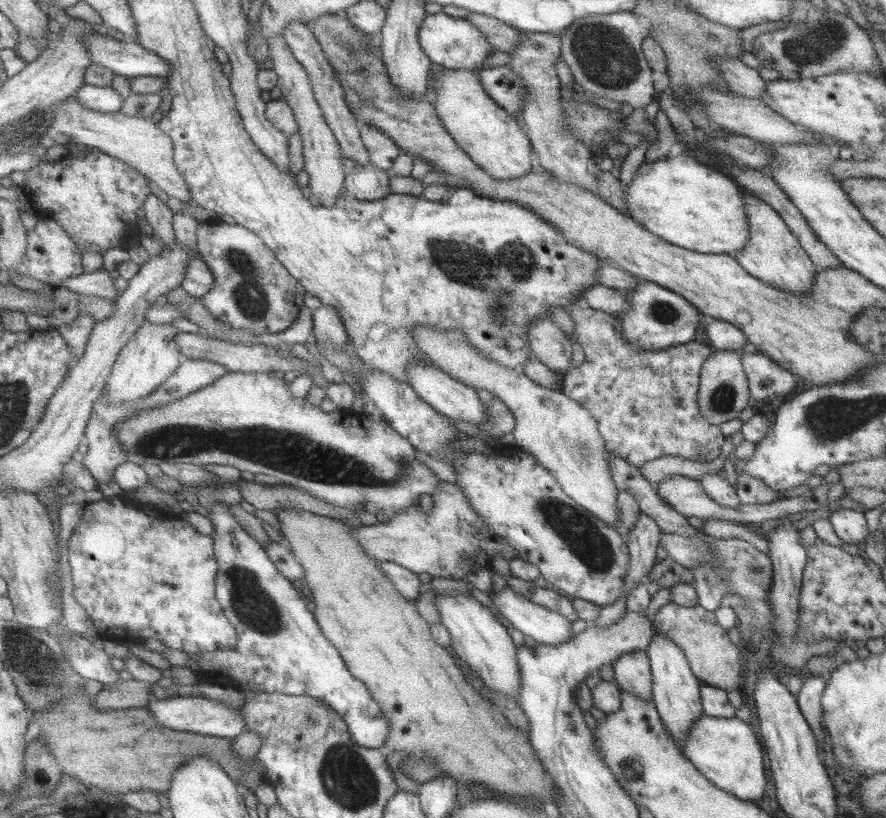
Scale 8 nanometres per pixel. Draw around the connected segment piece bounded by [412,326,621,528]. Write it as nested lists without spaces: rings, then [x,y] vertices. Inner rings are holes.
[[[417,326],[412,332],[421,353],[431,358],[439,369],[466,386],[477,390],[489,390],[497,394],[517,417],[514,430],[516,446],[529,452],[547,470],[551,471],[563,490],[581,503],[585,510],[606,522],[609,526],[621,521],[617,506],[616,484],[612,480],[608,454],[604,440],[599,434],[596,419],[580,402],[569,398],[563,390],[540,386],[520,370],[510,370],[495,360],[485,357],[469,340],[463,330],[434,330]]]

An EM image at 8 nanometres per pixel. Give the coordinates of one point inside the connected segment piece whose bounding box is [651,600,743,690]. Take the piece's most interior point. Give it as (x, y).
(713, 659)

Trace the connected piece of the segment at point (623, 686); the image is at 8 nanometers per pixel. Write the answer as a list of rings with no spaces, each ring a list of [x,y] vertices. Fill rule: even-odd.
[[[644,650],[622,654],[612,664],[613,681],[619,690],[629,692],[641,699],[651,699],[651,670]]]

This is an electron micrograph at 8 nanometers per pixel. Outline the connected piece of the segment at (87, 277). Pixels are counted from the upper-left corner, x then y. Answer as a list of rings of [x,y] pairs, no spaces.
[[[101,268],[94,273],[83,273],[81,276],[69,278],[53,288],[71,294],[95,294],[106,300],[117,301],[119,297],[113,280],[109,271]]]

